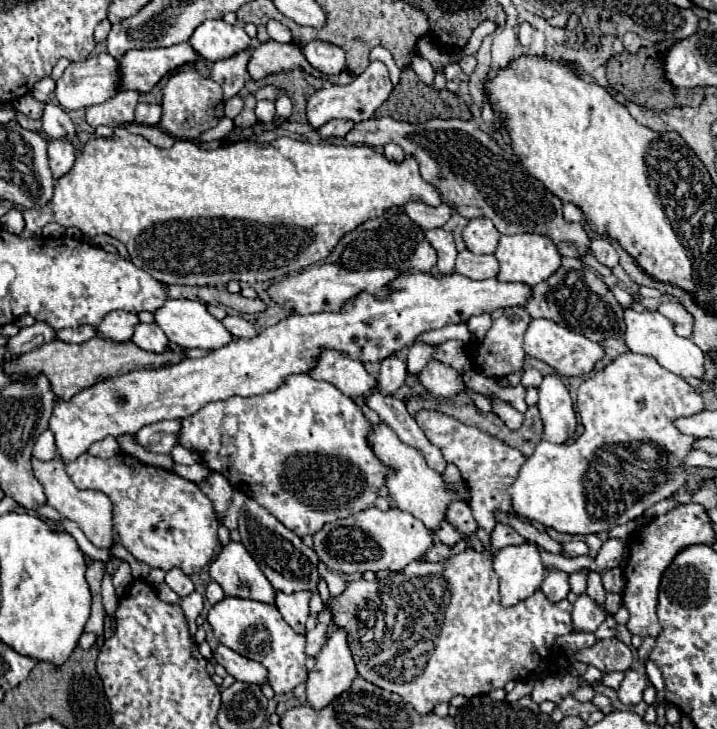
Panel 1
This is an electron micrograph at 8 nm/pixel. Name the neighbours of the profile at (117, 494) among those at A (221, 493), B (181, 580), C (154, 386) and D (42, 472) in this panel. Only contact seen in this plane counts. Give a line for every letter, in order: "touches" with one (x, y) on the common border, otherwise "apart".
A: touches (209, 499)
B: touches (180, 570)
C: touches (76, 458)
D: touches (96, 490)

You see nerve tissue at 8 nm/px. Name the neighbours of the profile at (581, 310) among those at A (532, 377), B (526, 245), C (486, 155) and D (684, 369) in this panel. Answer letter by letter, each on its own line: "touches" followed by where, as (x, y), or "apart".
A: apart
B: touches (550, 275)
C: touches (572, 257)
D: touches (624, 322)

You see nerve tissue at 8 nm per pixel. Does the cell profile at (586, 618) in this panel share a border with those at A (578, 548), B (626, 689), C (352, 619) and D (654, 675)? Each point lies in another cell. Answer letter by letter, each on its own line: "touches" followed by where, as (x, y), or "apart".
A: apart
B: apart
C: touches (571, 618)
D: apart

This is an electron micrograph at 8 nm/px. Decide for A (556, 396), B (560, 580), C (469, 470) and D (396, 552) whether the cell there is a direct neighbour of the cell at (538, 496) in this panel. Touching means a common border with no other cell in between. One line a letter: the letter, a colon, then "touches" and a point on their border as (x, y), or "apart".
A: touches (557, 443)
B: apart
C: touches (512, 484)
D: apart

